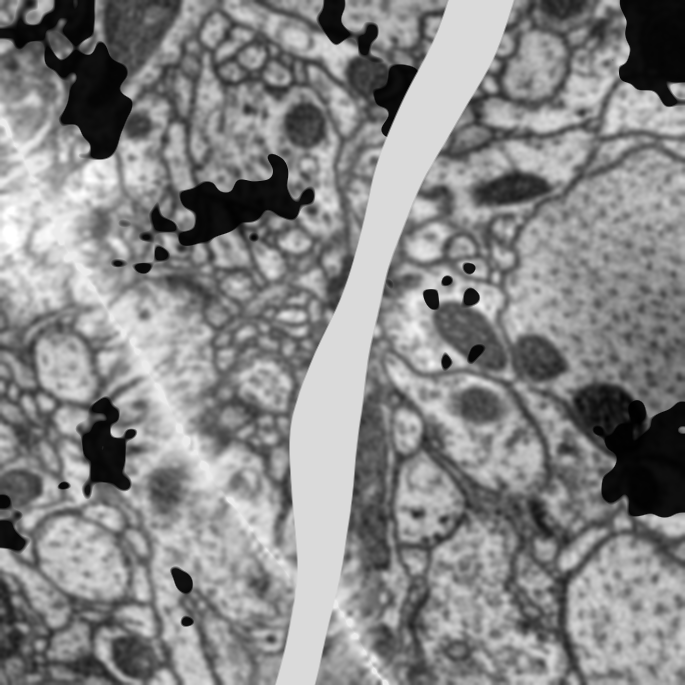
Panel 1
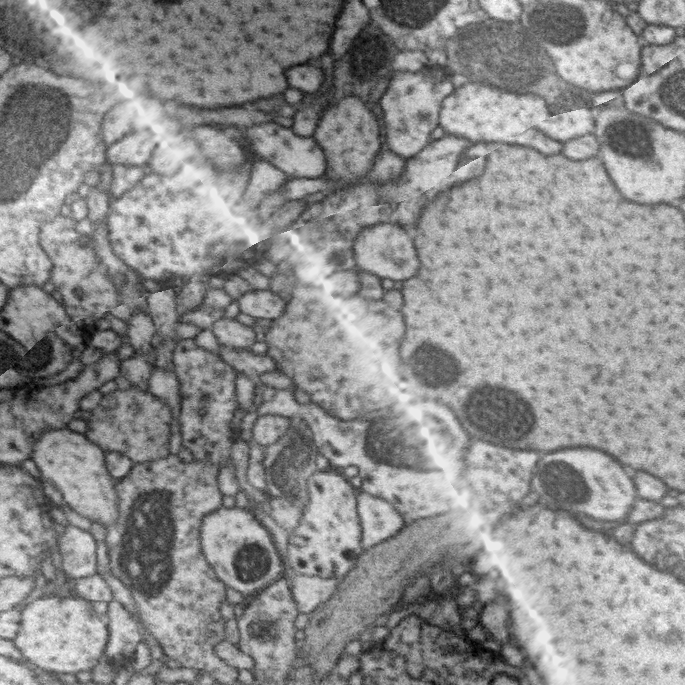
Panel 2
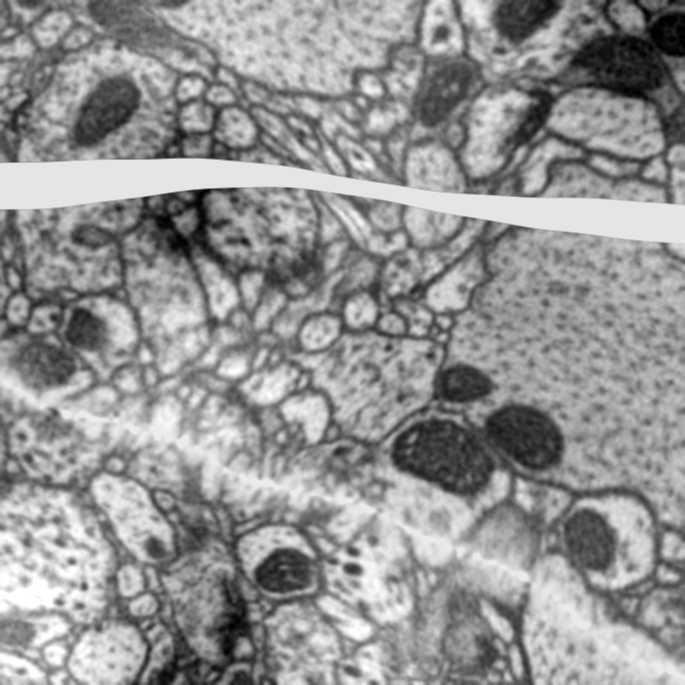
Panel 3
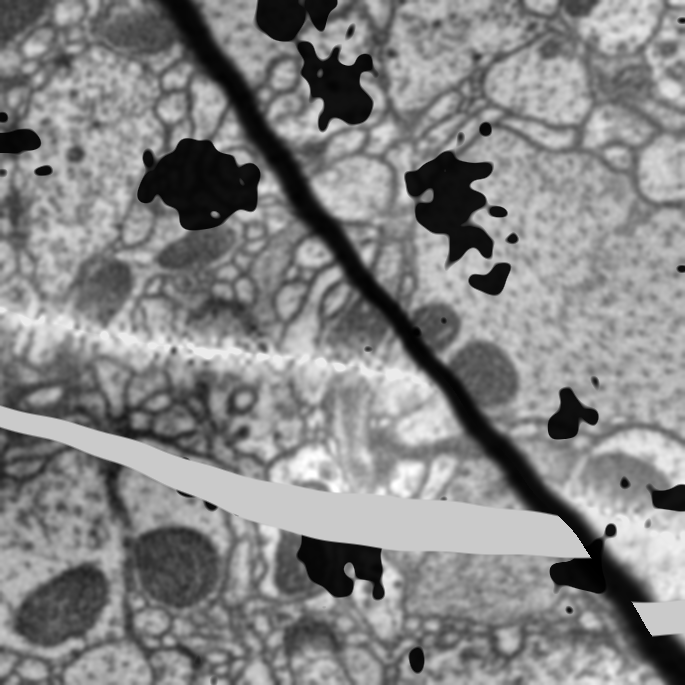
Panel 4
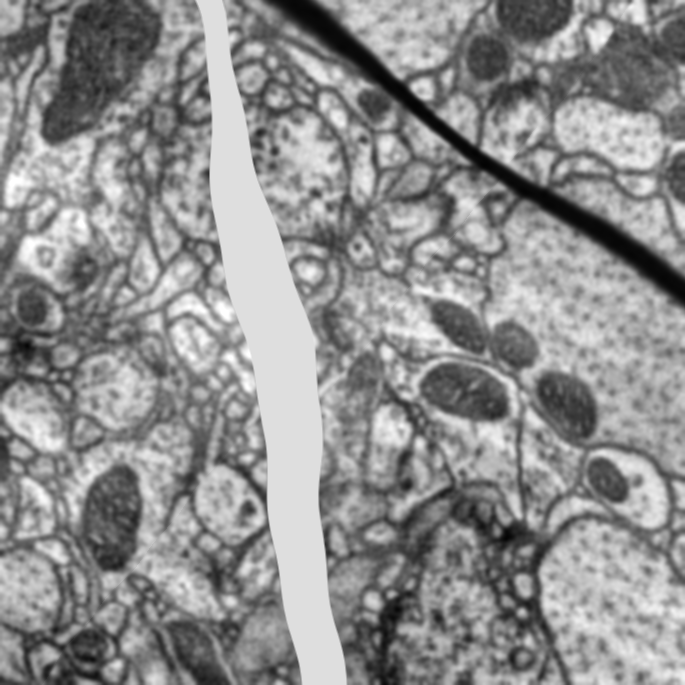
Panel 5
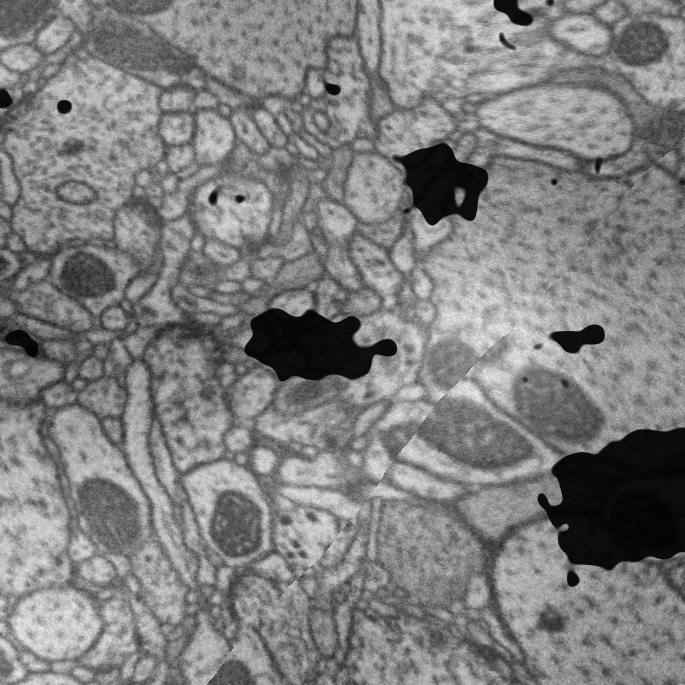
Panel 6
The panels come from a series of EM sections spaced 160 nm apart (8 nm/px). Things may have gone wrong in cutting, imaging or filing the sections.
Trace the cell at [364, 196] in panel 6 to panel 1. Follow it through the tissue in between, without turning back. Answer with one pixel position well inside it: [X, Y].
[535, 74]

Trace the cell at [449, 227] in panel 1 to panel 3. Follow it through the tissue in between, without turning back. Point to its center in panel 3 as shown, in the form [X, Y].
[449, 294]

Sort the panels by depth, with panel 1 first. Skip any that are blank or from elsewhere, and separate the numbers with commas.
1, 5, 2, 3, 6, 4

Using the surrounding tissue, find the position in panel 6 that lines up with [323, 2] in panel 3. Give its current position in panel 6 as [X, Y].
[289, 6]

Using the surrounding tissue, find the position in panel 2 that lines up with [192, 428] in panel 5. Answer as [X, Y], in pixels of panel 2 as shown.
[213, 449]

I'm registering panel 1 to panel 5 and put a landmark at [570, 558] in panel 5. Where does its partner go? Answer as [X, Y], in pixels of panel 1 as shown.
[598, 573]

